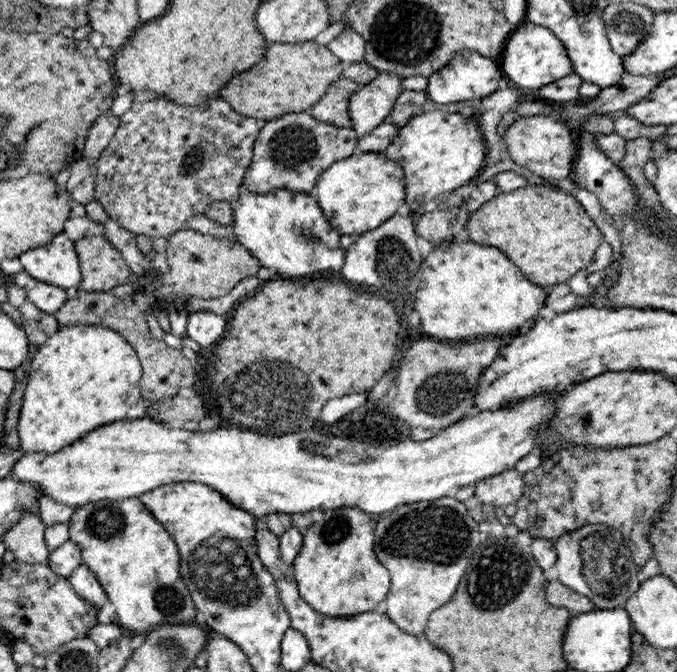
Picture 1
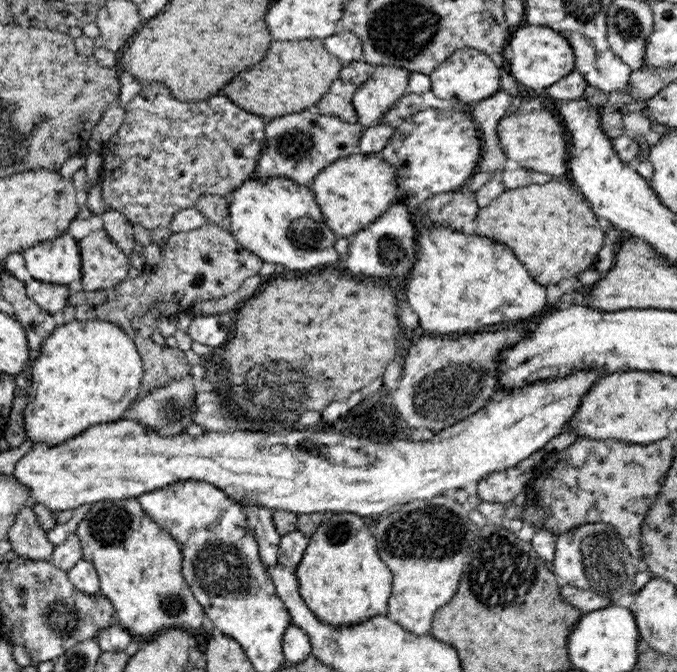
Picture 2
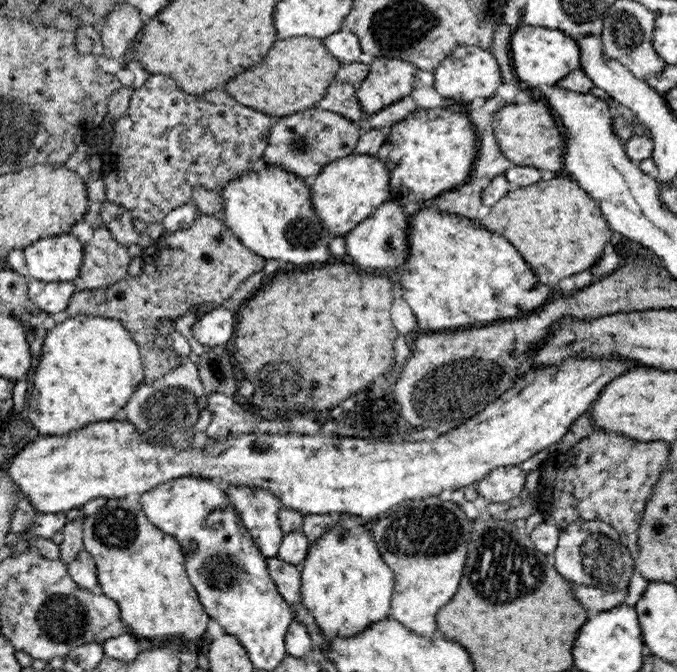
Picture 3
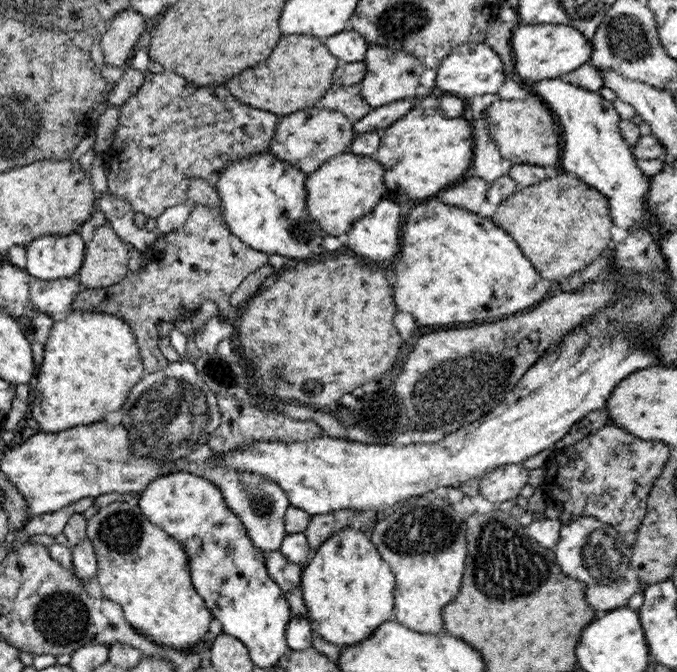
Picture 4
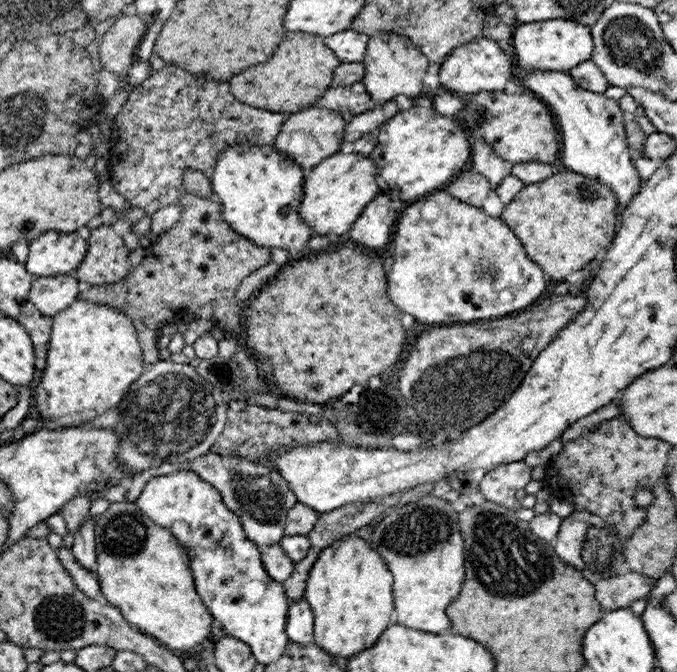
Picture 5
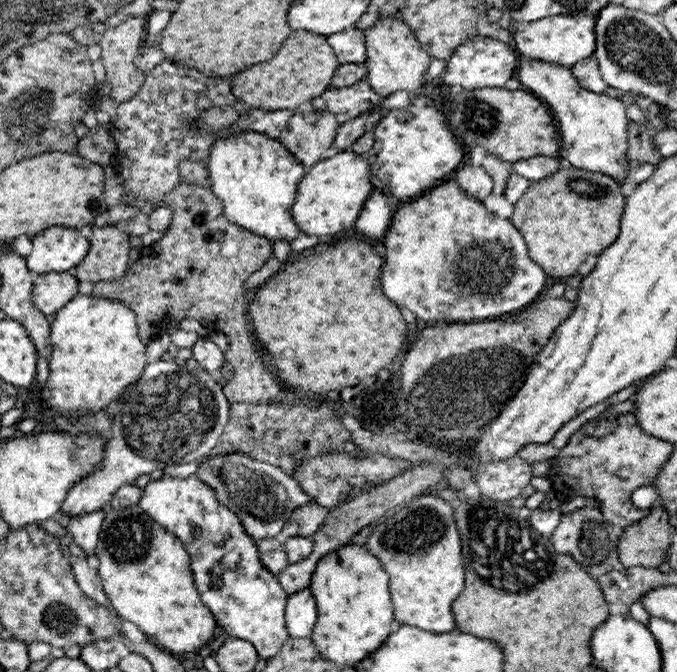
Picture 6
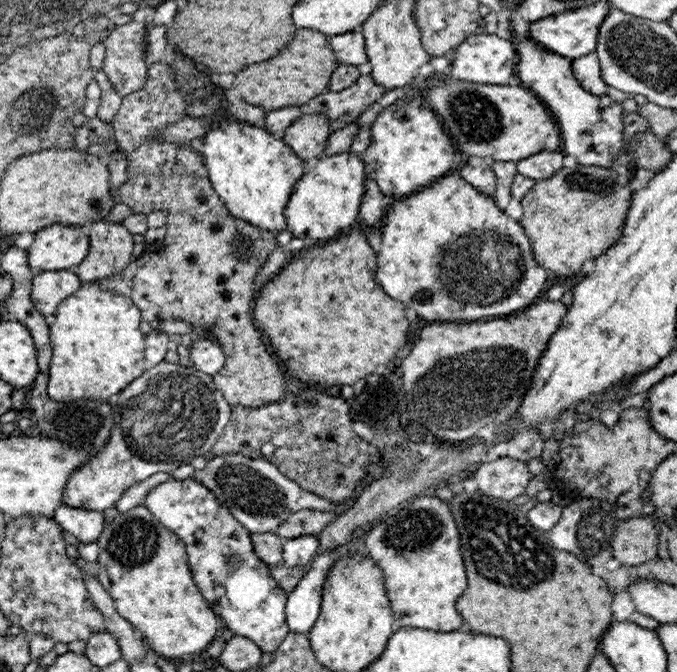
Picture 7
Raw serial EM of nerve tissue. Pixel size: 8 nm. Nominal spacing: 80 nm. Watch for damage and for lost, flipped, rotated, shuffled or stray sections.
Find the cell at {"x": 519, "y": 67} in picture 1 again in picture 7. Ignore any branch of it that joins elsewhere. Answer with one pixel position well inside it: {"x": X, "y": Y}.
{"x": 573, "y": 34}

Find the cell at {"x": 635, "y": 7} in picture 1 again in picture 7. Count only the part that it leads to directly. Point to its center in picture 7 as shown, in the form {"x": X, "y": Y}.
{"x": 637, "y": 55}

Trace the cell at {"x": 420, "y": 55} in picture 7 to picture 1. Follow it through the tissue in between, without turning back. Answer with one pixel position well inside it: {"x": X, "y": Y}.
{"x": 374, "y": 102}

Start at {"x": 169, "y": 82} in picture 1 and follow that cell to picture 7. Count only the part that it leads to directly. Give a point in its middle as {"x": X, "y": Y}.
{"x": 244, "y": 17}

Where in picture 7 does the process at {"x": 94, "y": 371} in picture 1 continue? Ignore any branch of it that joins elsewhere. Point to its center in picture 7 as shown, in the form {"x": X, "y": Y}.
{"x": 98, "y": 340}

